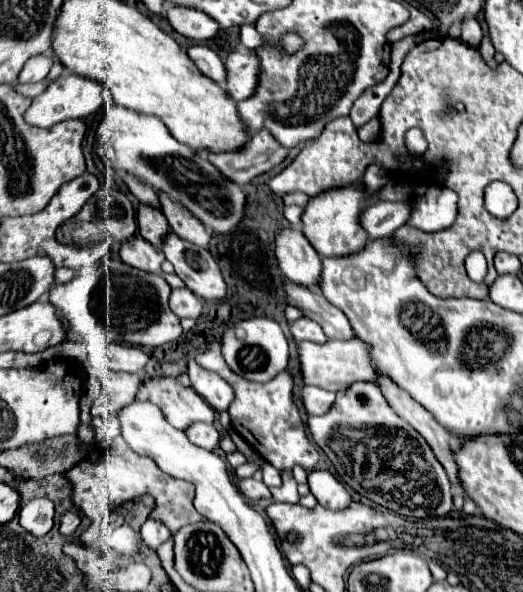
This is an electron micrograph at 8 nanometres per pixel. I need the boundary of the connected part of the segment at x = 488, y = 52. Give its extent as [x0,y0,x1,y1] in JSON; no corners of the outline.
[480,34,498,68]

